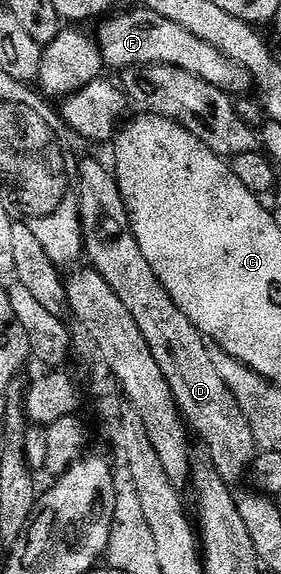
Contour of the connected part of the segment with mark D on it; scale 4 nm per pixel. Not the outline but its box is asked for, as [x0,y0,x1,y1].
[79,160,257,486]

